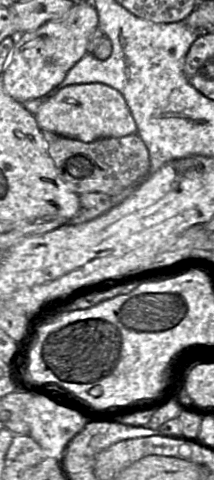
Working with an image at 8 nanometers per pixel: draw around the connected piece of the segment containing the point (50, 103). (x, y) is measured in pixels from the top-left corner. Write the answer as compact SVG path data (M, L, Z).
M101 83L73 84L62 88L41 104L35 118L41 130L85 143L137 132L135 120L122 94Z

